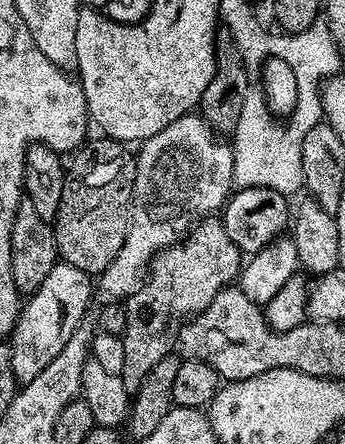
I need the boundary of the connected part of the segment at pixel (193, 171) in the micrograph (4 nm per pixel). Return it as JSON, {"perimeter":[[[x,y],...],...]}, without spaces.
{"perimeter":[[[188,114],[186,116],[182,116],[181,118],[177,118],[177,122],[173,122],[169,126],[165,126],[165,130],[161,130],[161,134],[153,134],[153,138],[149,138],[148,140],[142,141],[141,147],[143,149],[138,149],[137,155],[135,157],[135,185],[133,186],[133,194],[131,195],[131,211],[129,213],[129,223],[127,225],[127,233],[125,234],[125,246],[121,246],[121,251],[117,253],[117,258],[113,258],[113,262],[109,262],[109,266],[105,271],[98,273],[97,276],[97,300],[100,300],[100,305],[106,306],[109,304],[119,304],[120,302],[123,302],[127,299],[127,297],[134,294],[134,292],[138,291],[140,287],[144,284],[144,281],[148,278],[149,269],[151,267],[151,260],[154,258],[155,255],[157,255],[158,252],[162,251],[163,248],[172,248],[174,249],[176,245],[180,243],[188,235],[188,233],[191,231],[192,227],[196,224],[198,224],[199,221],[207,218],[208,216],[214,216],[216,213],[220,211],[226,205],[232,191],[233,191],[233,185],[235,184],[235,179],[233,178],[233,158],[235,157],[235,149],[232,147],[230,143],[227,144],[225,141],[226,139],[220,138],[213,129],[208,126],[208,124],[203,121],[202,115],[199,114]]]}

